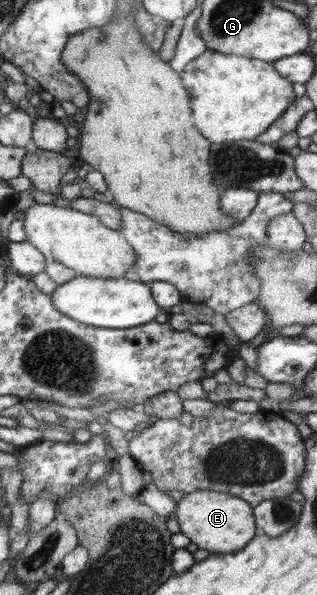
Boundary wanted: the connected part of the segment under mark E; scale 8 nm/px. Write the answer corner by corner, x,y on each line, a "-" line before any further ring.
195,490
184,494
173,515
178,519
180,533
186,534
199,549
228,554
244,549
259,533
253,506
243,498
212,490

